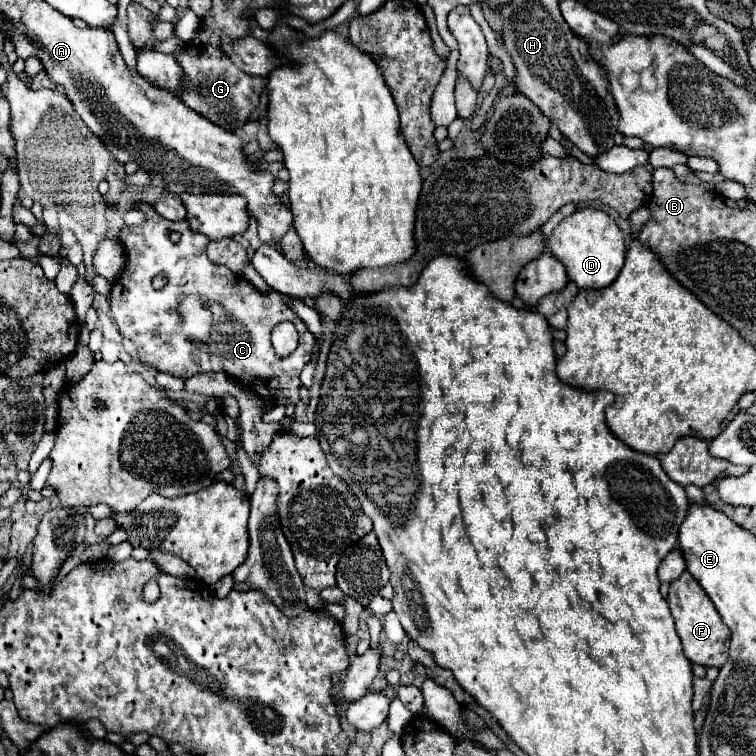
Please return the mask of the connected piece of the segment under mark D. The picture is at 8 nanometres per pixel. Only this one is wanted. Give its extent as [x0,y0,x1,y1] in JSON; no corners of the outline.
[547,209,625,289]

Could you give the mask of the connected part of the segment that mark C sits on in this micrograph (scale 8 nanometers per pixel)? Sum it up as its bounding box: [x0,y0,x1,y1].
[111,205,315,407]

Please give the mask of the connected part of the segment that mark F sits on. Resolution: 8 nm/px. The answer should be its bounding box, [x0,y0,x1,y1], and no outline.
[667,571,731,667]

